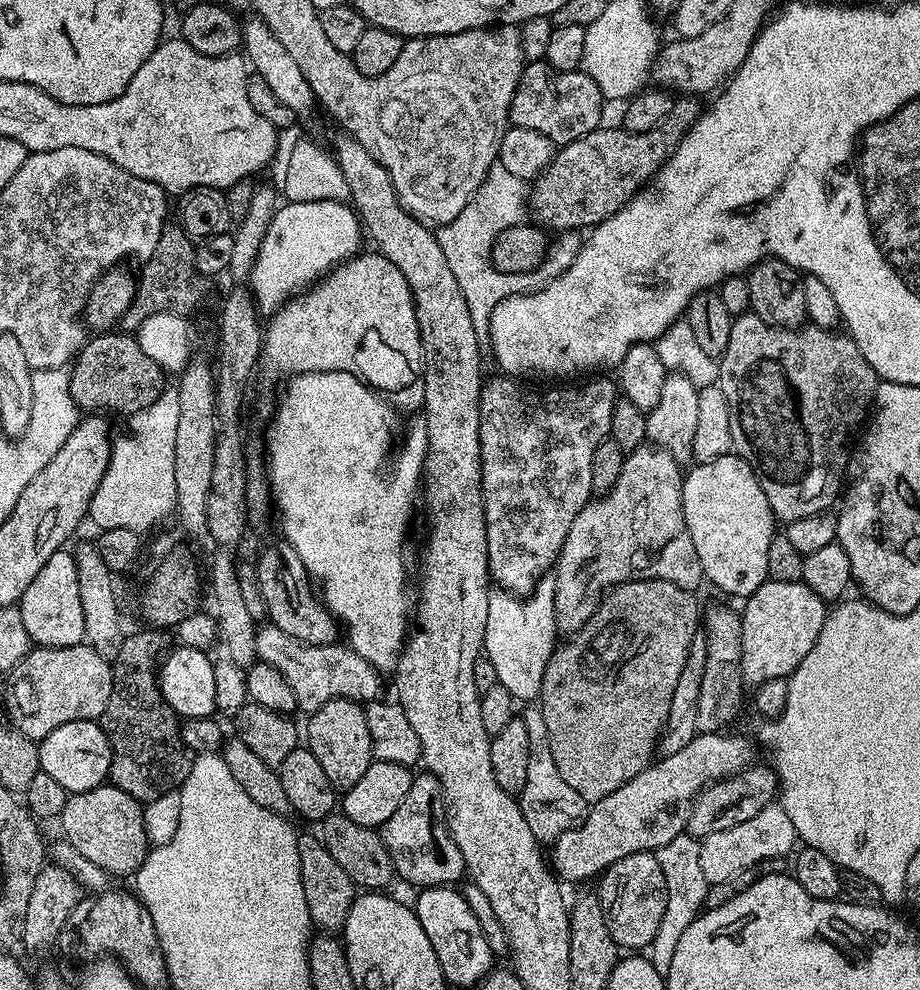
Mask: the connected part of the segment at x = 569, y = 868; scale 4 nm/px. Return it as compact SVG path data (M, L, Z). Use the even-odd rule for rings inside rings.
M700 732L678 754L661 755L648 765L642 774L630 778L626 786L618 786L614 794L595 801L587 809L586 815L576 827L566 830L551 845L550 864L561 881L576 884L579 880L595 881L614 862L626 858L635 852L656 852L678 835L686 832L688 819L697 796L717 780L725 780L734 774L753 767L757 745L744 736L728 736L724 732Z

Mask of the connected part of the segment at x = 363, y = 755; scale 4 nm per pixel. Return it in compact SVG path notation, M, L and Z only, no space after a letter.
M331 700L311 713L307 720L306 747L314 754L314 758L318 758L326 778L330 778L337 790L352 788L354 782L366 774L374 759L363 707L354 700Z

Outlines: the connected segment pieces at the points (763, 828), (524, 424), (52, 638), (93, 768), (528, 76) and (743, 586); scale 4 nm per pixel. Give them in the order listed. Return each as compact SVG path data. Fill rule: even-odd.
M774 802L766 806L766 810L758 810L758 814L750 818L750 822L742 822L730 830L718 830L718 834L703 837L699 843L702 871L711 885L726 882L727 879L734 878L740 870L754 868L756 863L764 859L787 857L797 847L798 837L794 822L790 822L790 814L786 814L786 810Z
M516 378L489 379L480 390L480 478L484 494L484 513L488 519L488 571L491 579L496 580L501 589L511 592L513 596L521 598L531 596L541 580L553 571L556 559L560 557L562 546L566 542L566 534L570 534L570 526L574 526L574 518L578 518L580 511L593 499L592 483L590 482L590 465L594 462L594 450L603 440L609 439L611 430L611 415L618 399L618 384L612 380L592 380L589 384L580 384L577 388L568 386L552 386L545 392L535 392L528 388L527 383Z
M61 550L46 558L46 566L38 570L34 582L26 586L26 594L18 601L22 610L22 622L30 634L33 645L42 648L61 648L74 646L84 640L84 614L82 594L78 582L78 566L72 552Z
M95 720L66 722L66 726L50 730L38 747L41 772L50 774L50 778L55 778L70 794L94 790L108 780L112 751L104 729Z
M546 62L525 63L524 73L518 82L518 90L514 90L514 98L510 102L508 122L513 128L522 130L538 130L538 134L546 134L553 145L563 146L590 134L595 128L601 127L606 101L602 90L594 82L594 78L587 76L583 70L563 72L554 70Z
M735 454L692 466L692 469L687 469L684 477L682 510L690 538L694 538L694 550L698 550L698 562L702 562L705 581L732 596L752 596L754 590L758 590L758 586L762 586L768 579L766 562L770 555L770 542L778 532L778 521L770 510L770 502L766 502L766 494L753 468Z

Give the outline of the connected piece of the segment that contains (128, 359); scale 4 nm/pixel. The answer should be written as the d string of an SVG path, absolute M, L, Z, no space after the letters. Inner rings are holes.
M109 330L93 337L93 340L92 337L85 339L68 372L70 394L76 407L88 414L133 414L146 410L166 389L164 369L138 346L135 335Z

